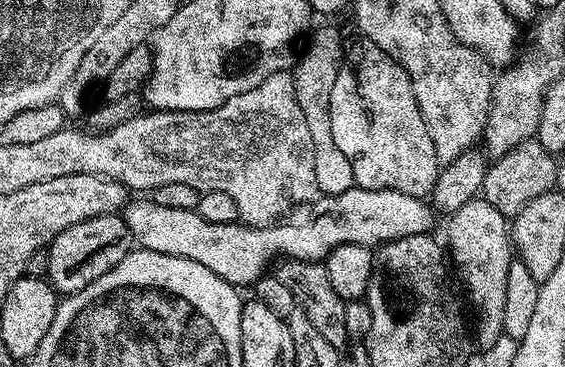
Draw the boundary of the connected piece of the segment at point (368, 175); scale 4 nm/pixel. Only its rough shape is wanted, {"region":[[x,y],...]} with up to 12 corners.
{"region":[[361,38],[330,89],[356,186],[431,196],[442,164],[402,64]]}

